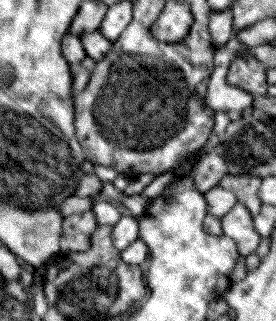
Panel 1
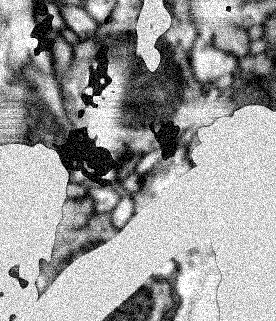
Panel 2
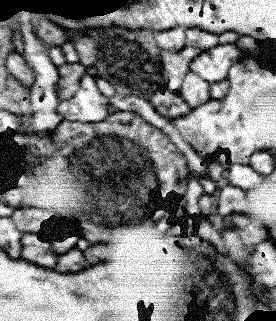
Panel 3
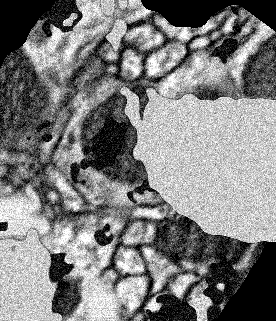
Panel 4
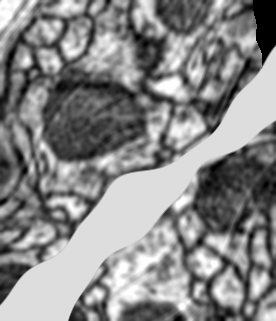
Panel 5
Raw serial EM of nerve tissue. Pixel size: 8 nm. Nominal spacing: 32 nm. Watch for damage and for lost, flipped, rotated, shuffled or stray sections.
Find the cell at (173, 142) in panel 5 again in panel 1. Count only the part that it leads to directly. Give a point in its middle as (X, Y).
(220, 96)

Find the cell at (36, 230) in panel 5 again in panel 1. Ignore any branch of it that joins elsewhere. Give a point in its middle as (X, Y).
(107, 214)

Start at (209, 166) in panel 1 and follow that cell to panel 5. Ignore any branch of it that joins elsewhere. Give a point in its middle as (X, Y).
(191, 227)

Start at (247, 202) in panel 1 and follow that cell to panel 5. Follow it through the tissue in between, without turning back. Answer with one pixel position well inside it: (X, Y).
(236, 248)

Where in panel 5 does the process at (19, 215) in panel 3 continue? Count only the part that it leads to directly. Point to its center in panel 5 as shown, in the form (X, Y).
(73, 44)

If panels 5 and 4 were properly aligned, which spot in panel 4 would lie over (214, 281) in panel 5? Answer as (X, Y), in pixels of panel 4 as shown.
(126, 279)

